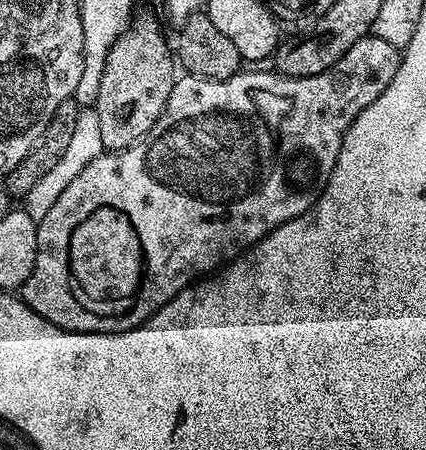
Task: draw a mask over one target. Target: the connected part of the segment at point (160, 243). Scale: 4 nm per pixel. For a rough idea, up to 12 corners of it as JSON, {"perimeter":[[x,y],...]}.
{"perimeter":[[397,72],[180,77],[37,222],[72,334],[148,322],[318,200]]}

